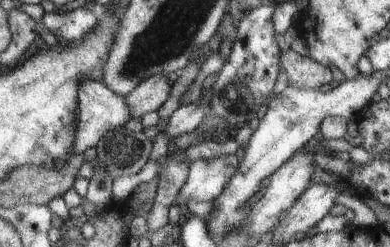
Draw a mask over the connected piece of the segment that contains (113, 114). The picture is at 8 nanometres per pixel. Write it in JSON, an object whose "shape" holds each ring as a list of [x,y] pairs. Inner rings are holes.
{"shape":[[[85,79],[78,92],[80,110],[77,116],[76,141],[73,154],[95,148],[107,131],[125,126],[131,117],[125,97],[111,91],[101,82]]]}

